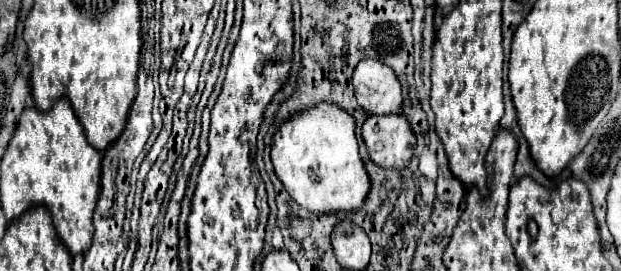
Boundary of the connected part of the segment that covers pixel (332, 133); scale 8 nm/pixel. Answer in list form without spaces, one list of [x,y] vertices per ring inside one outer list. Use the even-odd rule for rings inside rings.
[[[323,101],[295,111],[273,135],[271,161],[287,193],[305,209],[315,213],[347,213],[363,205],[371,181],[359,159],[355,119],[337,103]]]

